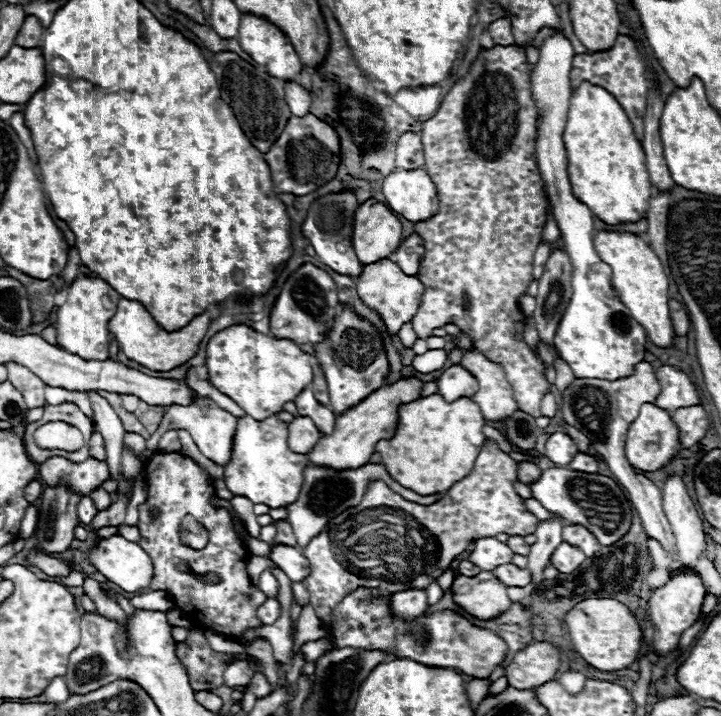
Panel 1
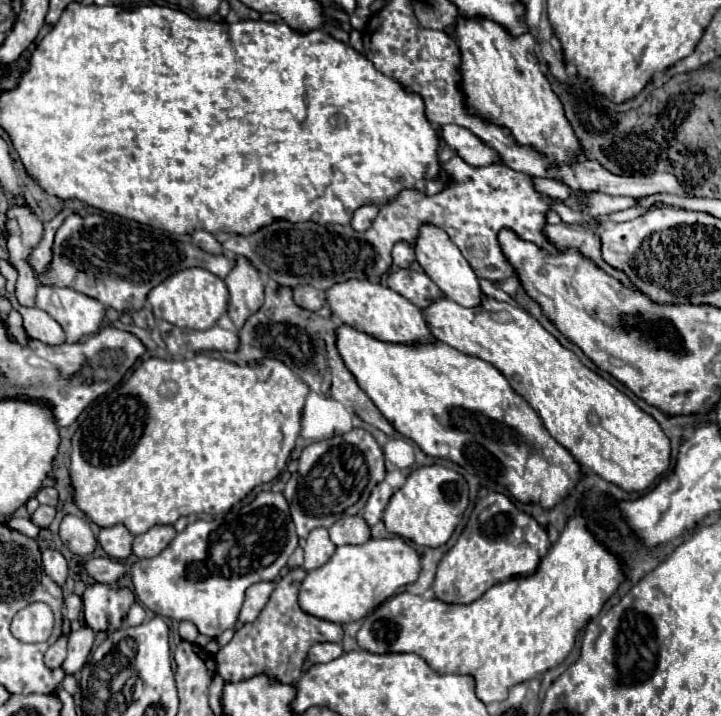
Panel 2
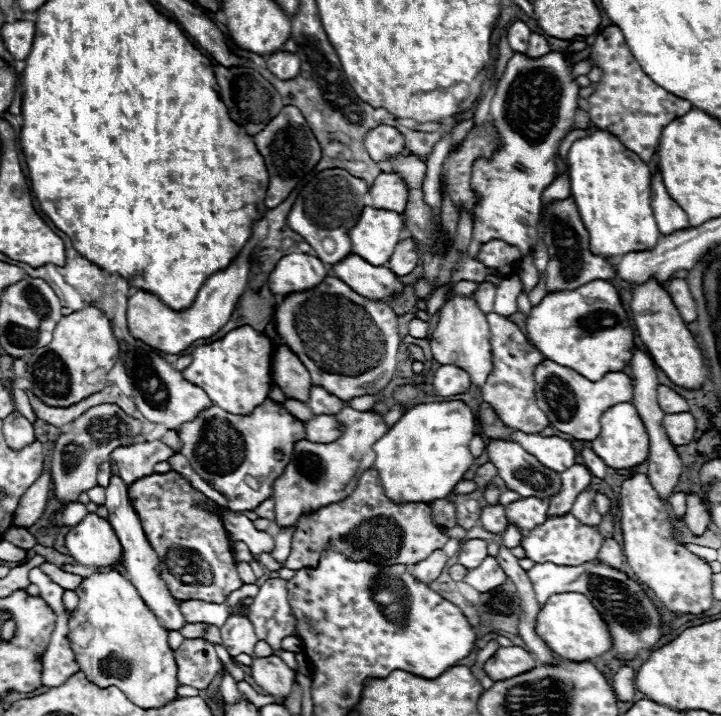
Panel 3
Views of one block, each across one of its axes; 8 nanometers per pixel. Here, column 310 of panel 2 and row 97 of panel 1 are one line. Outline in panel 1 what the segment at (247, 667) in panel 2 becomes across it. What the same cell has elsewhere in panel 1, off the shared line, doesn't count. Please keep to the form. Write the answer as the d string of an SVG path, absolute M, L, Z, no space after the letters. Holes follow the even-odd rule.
M618 36L616 44L610 50L602 50L602 52L590 52L590 54L576 54L572 60L572 70L570 70L570 84L572 90L578 88L578 84L586 80L590 84L602 86L606 88L624 108L624 112L628 114L632 126L634 126L634 134L638 140L644 138L644 110L646 110L646 96L648 96L648 82L644 76L644 62L640 60L636 46L628 46L628 36Z

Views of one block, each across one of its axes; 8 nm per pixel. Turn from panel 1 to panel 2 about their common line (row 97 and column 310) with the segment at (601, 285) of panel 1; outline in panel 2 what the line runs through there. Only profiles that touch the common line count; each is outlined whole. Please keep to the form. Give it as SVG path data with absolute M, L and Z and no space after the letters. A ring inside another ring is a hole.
M316 528L314 532L310 532L310 536L306 538L306 546L304 546L304 570L314 570L320 568L322 564L326 564L330 560L330 556L334 554L336 546L332 544L332 540L328 538L328 530L326 528Z

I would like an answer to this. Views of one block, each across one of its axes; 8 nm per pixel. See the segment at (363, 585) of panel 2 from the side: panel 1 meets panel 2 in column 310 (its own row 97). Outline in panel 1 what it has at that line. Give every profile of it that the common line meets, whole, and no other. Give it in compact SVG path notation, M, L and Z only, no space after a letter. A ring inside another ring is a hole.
M582 82L570 96L568 122L564 130L564 146L568 152L568 178L574 194L606 224L636 222L646 216L652 194L646 170L646 154L634 136L632 124L618 100L604 88Z

